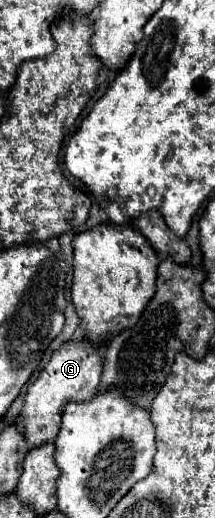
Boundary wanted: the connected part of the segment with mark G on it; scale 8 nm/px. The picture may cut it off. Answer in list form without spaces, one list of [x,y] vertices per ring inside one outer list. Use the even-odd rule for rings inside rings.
[[[64,342],[58,352],[52,354],[46,368],[40,372],[38,380],[28,388],[22,422],[24,422],[24,438],[30,448],[38,448],[46,442],[52,442],[54,430],[60,430],[60,416],[68,402],[90,402],[96,394],[98,382],[102,376],[102,358],[94,346],[88,342]]]

